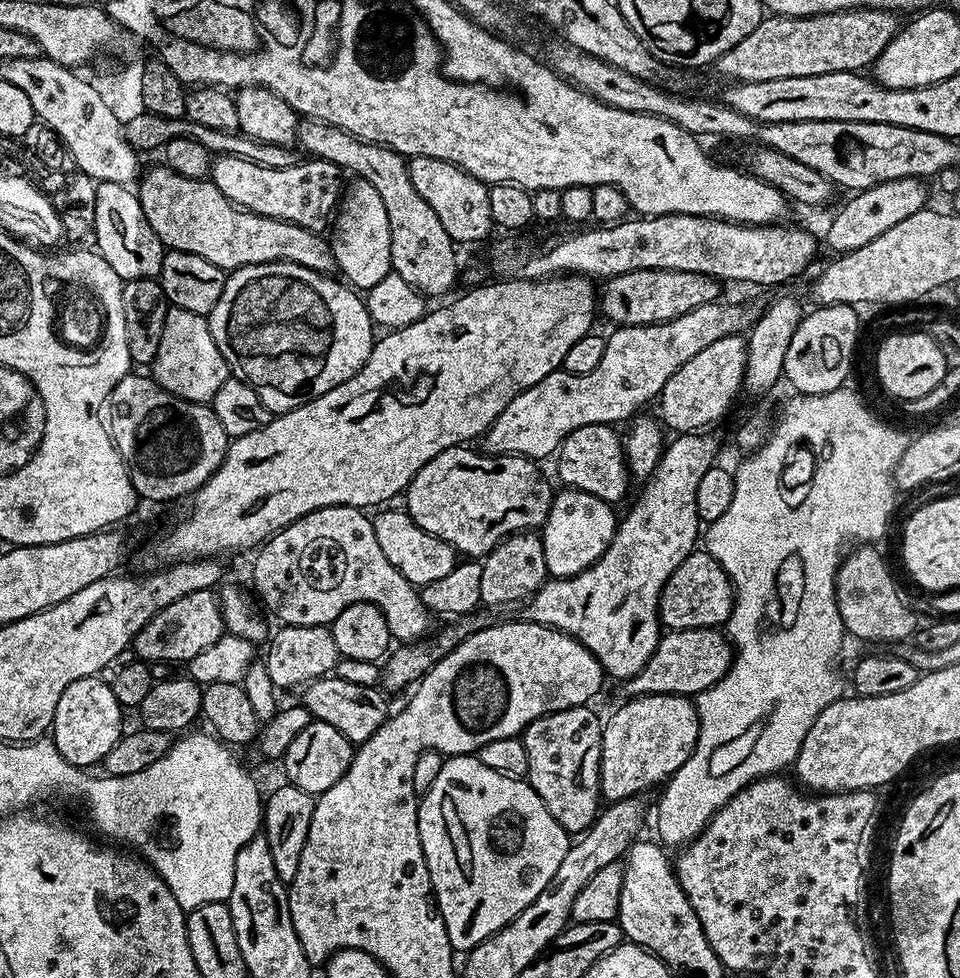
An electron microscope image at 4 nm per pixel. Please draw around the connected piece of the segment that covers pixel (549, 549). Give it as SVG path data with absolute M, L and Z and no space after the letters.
M565 487L560 491L553 495L550 514L542 525L542 550L548 576L552 578L576 576L590 567L607 550L618 523L618 512L609 501L577 488Z

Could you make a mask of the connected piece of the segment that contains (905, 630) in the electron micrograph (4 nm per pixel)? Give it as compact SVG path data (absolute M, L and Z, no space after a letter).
M860 546L857 552L852 552L839 561L836 570L836 605L840 621L844 623L845 633L849 637L861 642L867 640L904 640L912 631L915 633L916 620L912 617L910 609L904 605L904 600L900 597L900 592L896 589L896 584L892 581L892 576L888 573L888 564L875 552L875 547Z

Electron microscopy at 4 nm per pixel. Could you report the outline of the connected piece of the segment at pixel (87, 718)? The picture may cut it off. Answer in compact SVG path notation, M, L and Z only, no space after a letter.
M97 675L78 678L78 682L70 682L62 698L58 698L50 739L65 762L77 770L85 770L91 764L99 765L106 758L106 754L114 750L125 731L123 715L125 713L118 698L114 698L114 690L110 684L100 681Z

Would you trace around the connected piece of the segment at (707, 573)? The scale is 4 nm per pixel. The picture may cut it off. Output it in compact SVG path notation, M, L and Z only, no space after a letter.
M706 550L691 552L674 570L660 595L660 622L665 629L692 630L694 628L720 628L727 625L736 607L736 590L732 587L732 577L722 570L722 566Z

